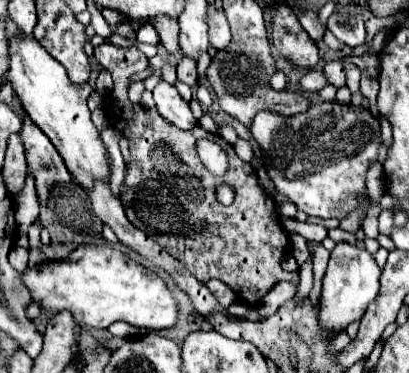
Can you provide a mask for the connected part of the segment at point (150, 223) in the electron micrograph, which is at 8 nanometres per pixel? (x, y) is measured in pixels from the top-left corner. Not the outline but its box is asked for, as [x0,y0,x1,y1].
[94,43,298,303]

